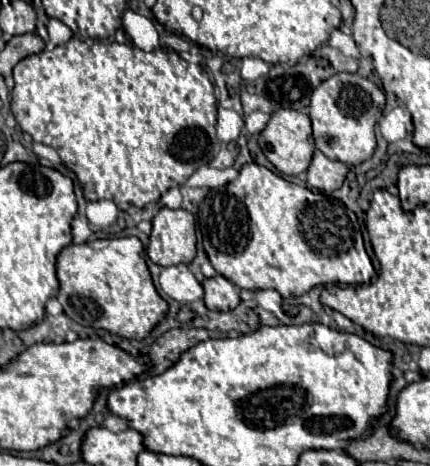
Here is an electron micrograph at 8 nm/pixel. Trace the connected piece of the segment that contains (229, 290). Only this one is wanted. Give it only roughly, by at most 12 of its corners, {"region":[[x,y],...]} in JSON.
{"region":[[219,274],[203,282],[209,310],[237,308],[239,288]]}

